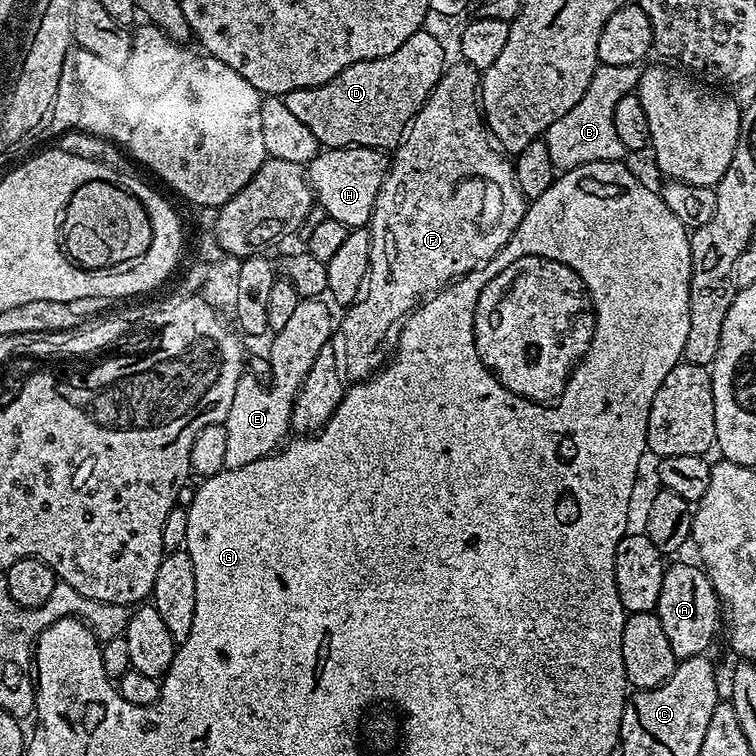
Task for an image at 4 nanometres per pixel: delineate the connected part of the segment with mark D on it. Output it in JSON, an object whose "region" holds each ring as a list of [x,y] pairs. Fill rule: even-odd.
{"region":[[[429,30],[410,34],[394,54],[346,66],[330,82],[287,92],[285,106],[324,148],[395,149],[444,72],[444,48]]]}

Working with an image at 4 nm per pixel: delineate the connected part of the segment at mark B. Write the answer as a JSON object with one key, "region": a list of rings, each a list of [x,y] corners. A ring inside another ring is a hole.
{"region":[[[600,64],[597,67],[594,78],[590,78],[590,86],[586,86],[586,94],[578,98],[578,106],[562,114],[562,118],[551,124],[542,137],[546,150],[550,150],[550,162],[557,170],[569,172],[586,162],[625,159],[626,150],[618,138],[618,130],[614,130],[614,106],[618,106],[618,98],[637,91],[640,74],[641,69],[635,64],[630,66]]]}

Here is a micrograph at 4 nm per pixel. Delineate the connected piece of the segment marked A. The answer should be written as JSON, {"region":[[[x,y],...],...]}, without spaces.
{"region":[[[699,563],[672,564],[664,570],[662,594],[658,594],[656,616],[662,622],[662,630],[670,641],[670,650],[674,650],[677,661],[691,656],[703,656],[709,650],[716,636],[716,627],[722,624],[722,605],[716,597],[714,586],[708,573]]]}

